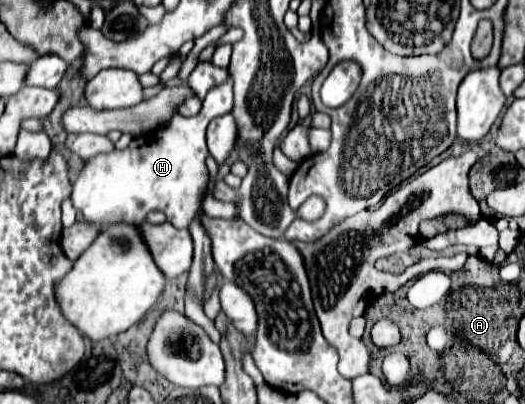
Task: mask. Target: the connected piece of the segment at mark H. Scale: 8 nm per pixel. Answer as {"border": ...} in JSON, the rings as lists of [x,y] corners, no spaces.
{"border":[[[228,76],[226,82],[210,88],[198,116],[186,118],[174,114],[154,132],[132,138],[128,148],[90,158],[72,190],[72,202],[86,222],[140,224],[148,212],[160,210],[172,226],[188,228],[200,210],[200,198],[210,180],[204,164],[208,156],[206,126],[212,118],[230,112],[234,101],[233,84],[232,76]]]}

